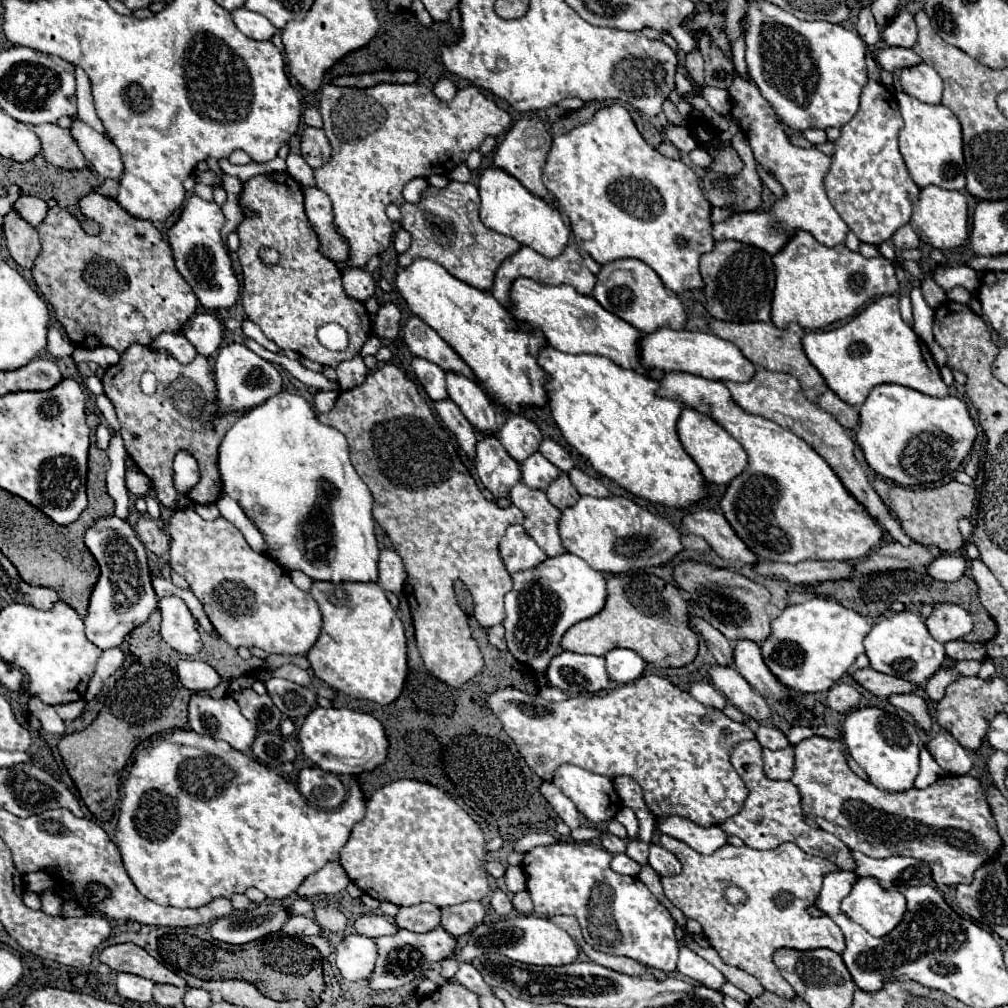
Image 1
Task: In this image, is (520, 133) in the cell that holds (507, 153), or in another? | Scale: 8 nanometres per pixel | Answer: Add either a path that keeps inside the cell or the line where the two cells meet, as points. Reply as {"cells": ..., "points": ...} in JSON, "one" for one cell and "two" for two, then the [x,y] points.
{"cells":"one","points":[[510,138]]}

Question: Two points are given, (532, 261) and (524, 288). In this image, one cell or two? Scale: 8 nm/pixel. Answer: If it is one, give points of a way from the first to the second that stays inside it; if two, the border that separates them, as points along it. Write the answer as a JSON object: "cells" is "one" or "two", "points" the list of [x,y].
{"cells":"two","points":[[510,310],[512,307],[511,287],[521,277],[532,279],[537,281],[537,283],[541,283],[541,285],[571,285],[577,293],[592,296]]}

